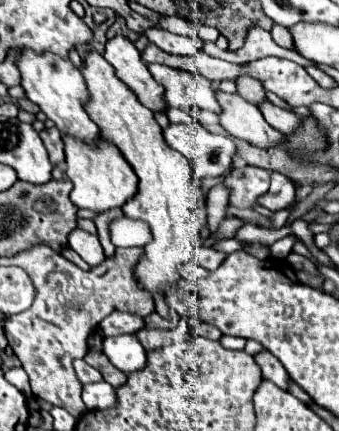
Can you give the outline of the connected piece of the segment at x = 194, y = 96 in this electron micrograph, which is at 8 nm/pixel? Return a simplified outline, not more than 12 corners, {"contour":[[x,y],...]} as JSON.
{"contour":[[150,63],[170,107],[220,113],[214,87],[192,73]]}

